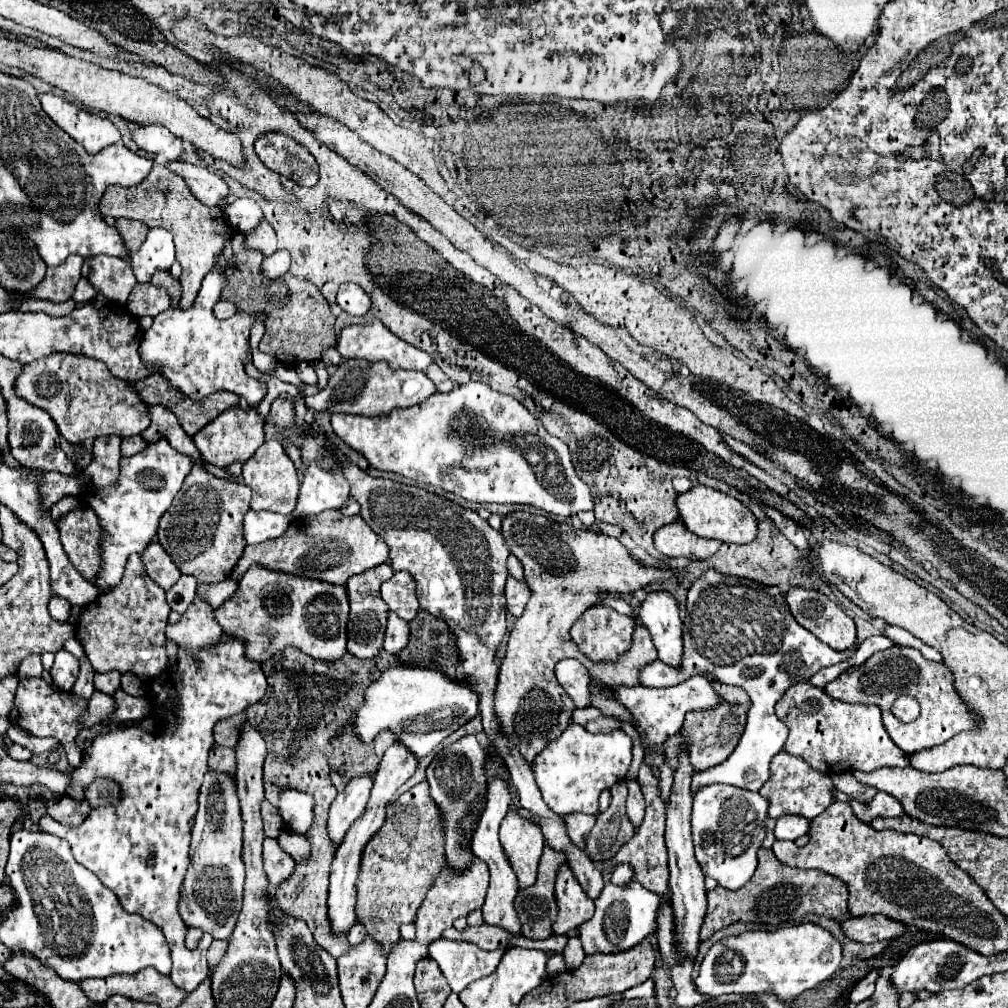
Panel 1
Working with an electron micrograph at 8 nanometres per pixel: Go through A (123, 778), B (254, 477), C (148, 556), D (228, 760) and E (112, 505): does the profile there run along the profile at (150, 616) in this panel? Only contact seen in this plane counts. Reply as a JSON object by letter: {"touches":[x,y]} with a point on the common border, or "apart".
{"A":{"touches":[159,675]},"B":"apart","C":{"touches":[148,575]},"D":"apart","E":{"touches":[124,566]}}

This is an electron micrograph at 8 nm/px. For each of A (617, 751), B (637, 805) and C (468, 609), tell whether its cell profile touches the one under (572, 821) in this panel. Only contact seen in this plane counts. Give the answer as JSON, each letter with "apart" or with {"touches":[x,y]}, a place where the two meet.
{"A":{"touches":[580,812]},"B":"apart","C":{"touches":[569,836]}}

